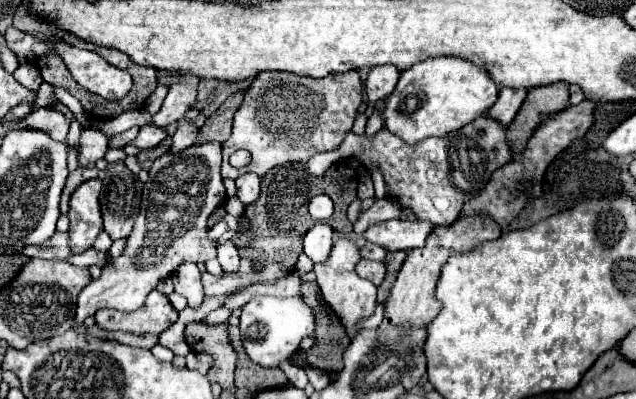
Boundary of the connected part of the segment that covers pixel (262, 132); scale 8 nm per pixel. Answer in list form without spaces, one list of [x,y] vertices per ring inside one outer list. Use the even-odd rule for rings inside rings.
[[[356,70],[350,72],[338,72],[328,74],[324,78],[310,78],[300,76],[294,72],[262,72],[256,76],[256,80],[250,84],[242,106],[238,108],[238,114],[234,116],[232,136],[222,144],[222,176],[236,178],[246,172],[254,172],[258,176],[264,176],[274,166],[284,166],[290,162],[306,162],[316,152],[330,152],[336,150],[346,134],[352,130],[354,118],[358,114],[358,108],[362,104],[362,82]],[[246,148],[252,154],[252,162],[244,168],[232,168],[228,158],[232,152]]]

